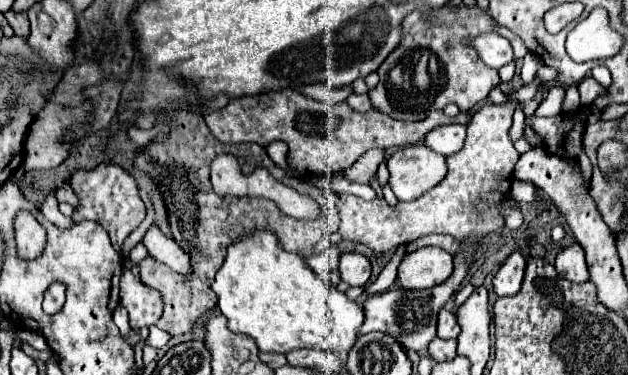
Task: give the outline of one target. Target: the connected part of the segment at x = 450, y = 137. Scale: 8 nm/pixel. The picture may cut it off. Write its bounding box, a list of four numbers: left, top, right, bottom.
[424,124,466,156]

